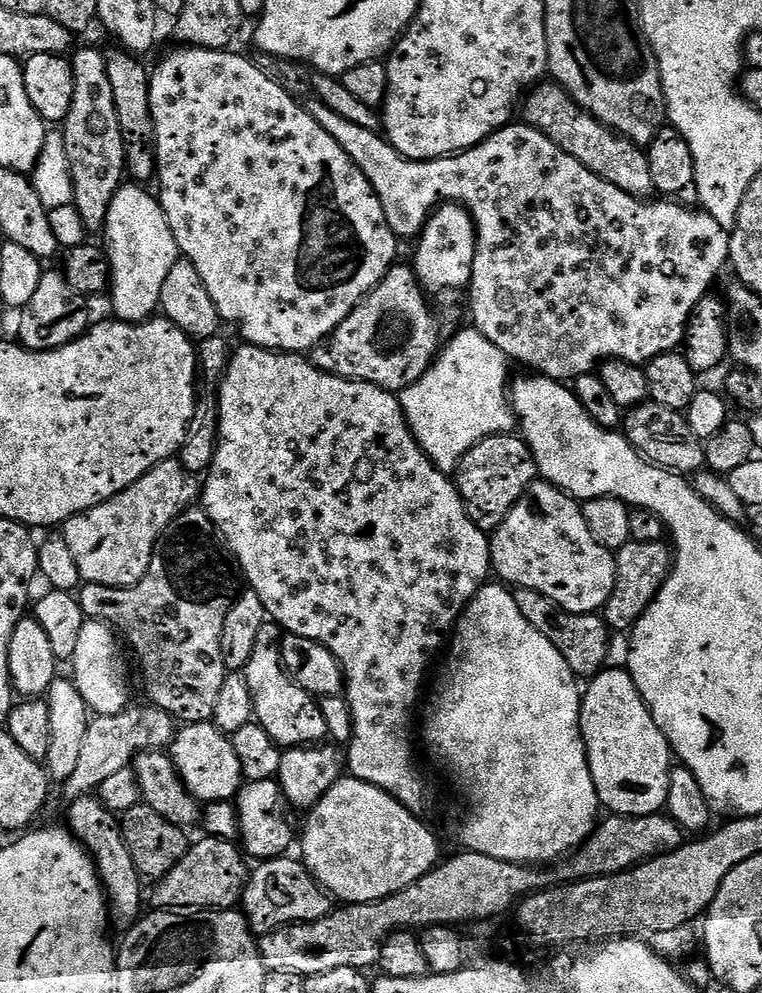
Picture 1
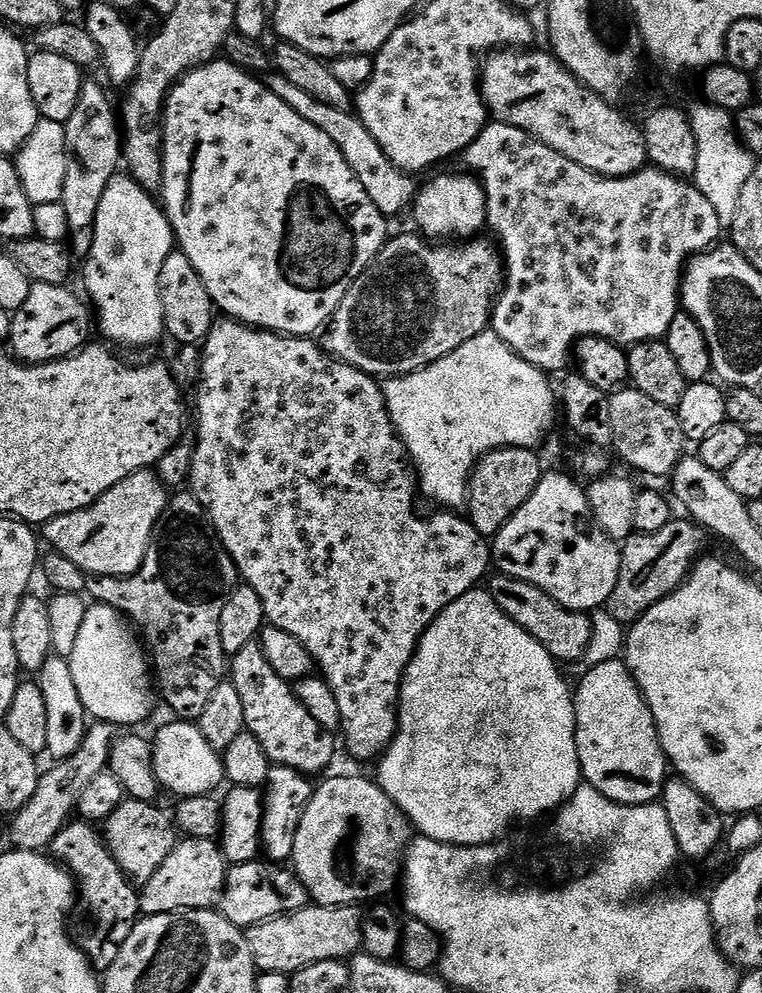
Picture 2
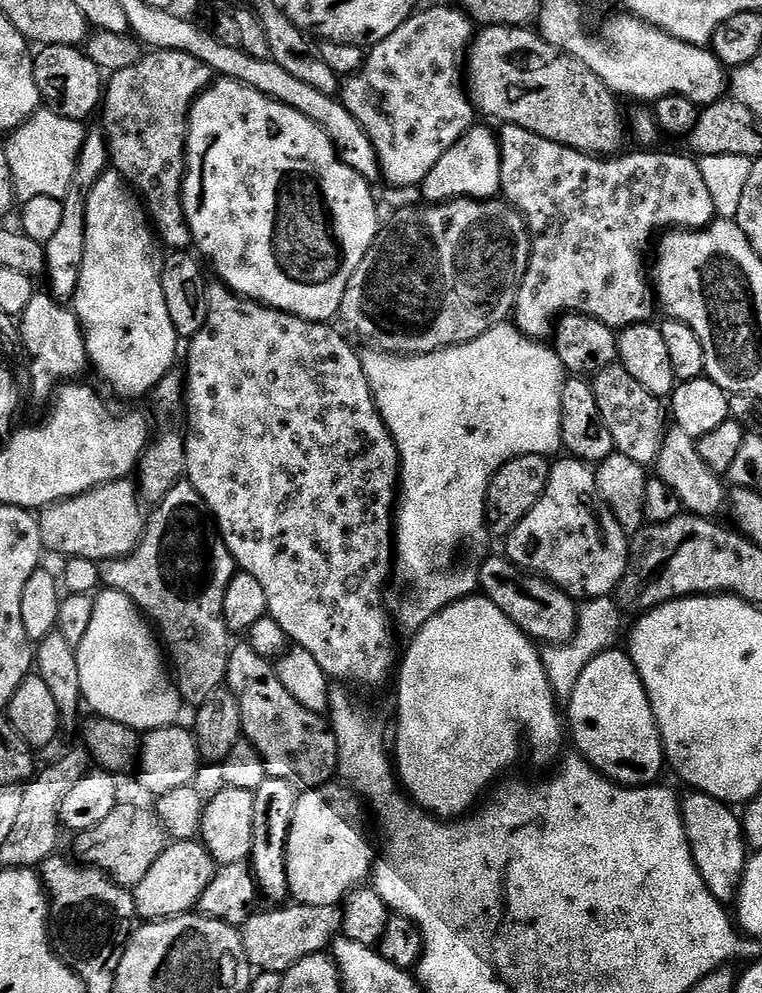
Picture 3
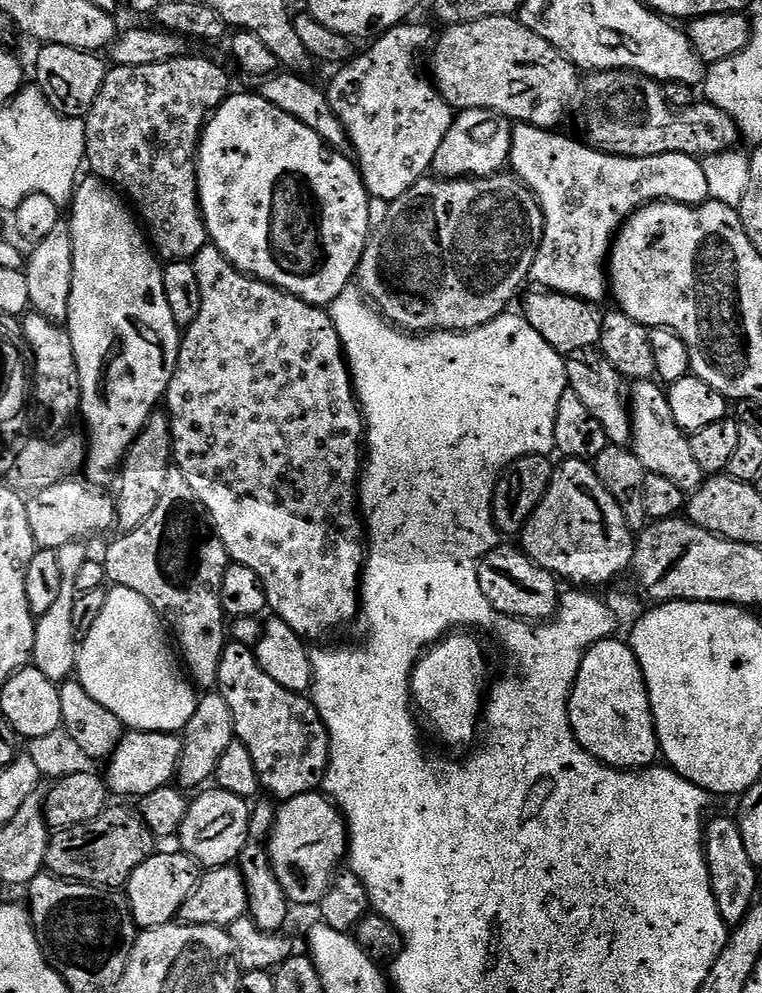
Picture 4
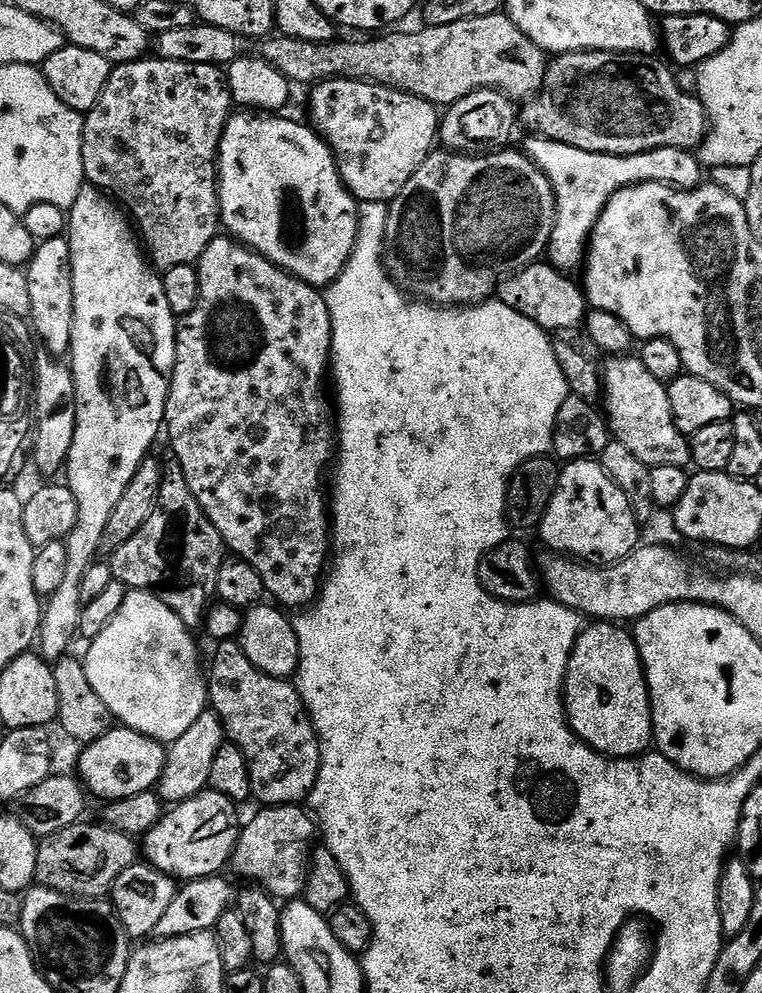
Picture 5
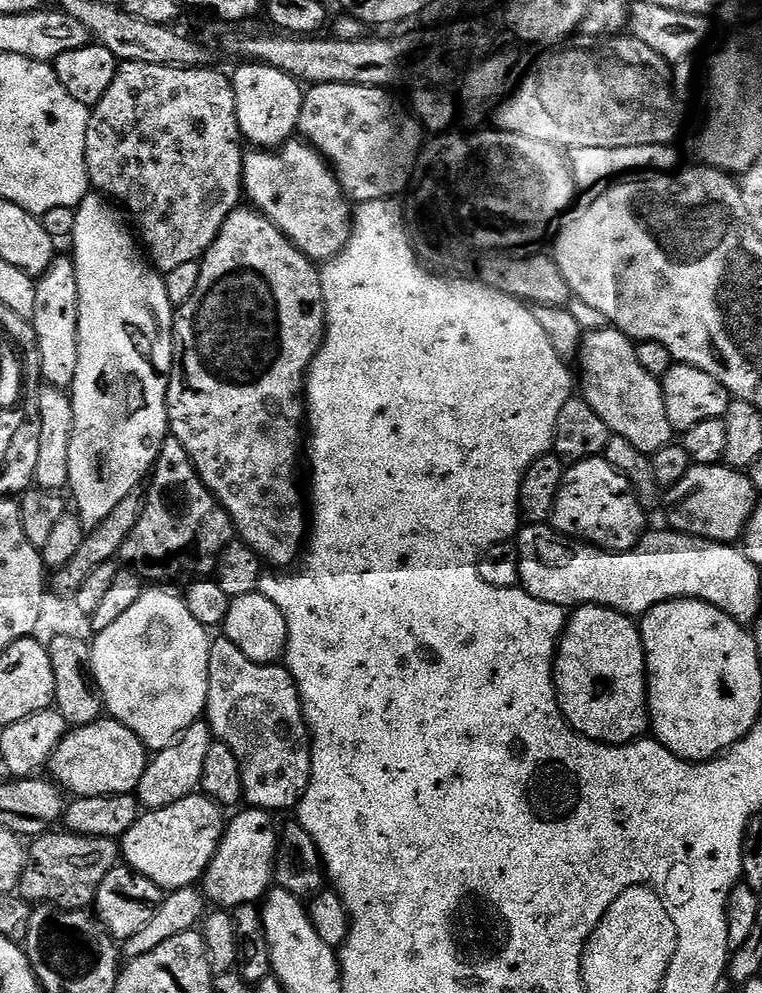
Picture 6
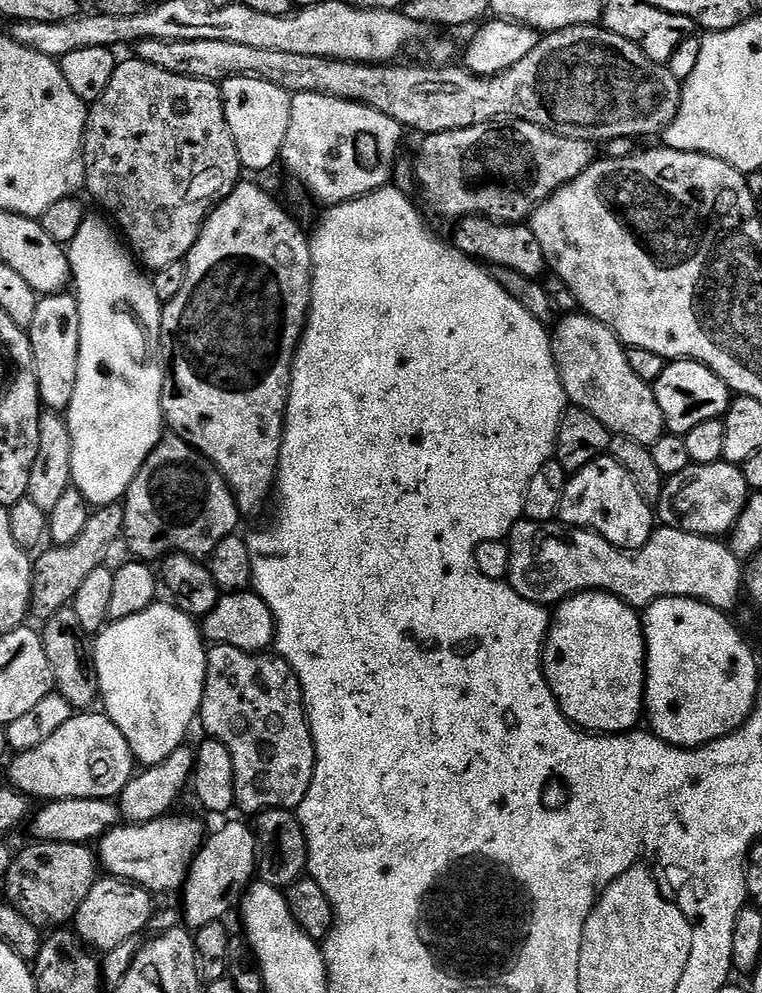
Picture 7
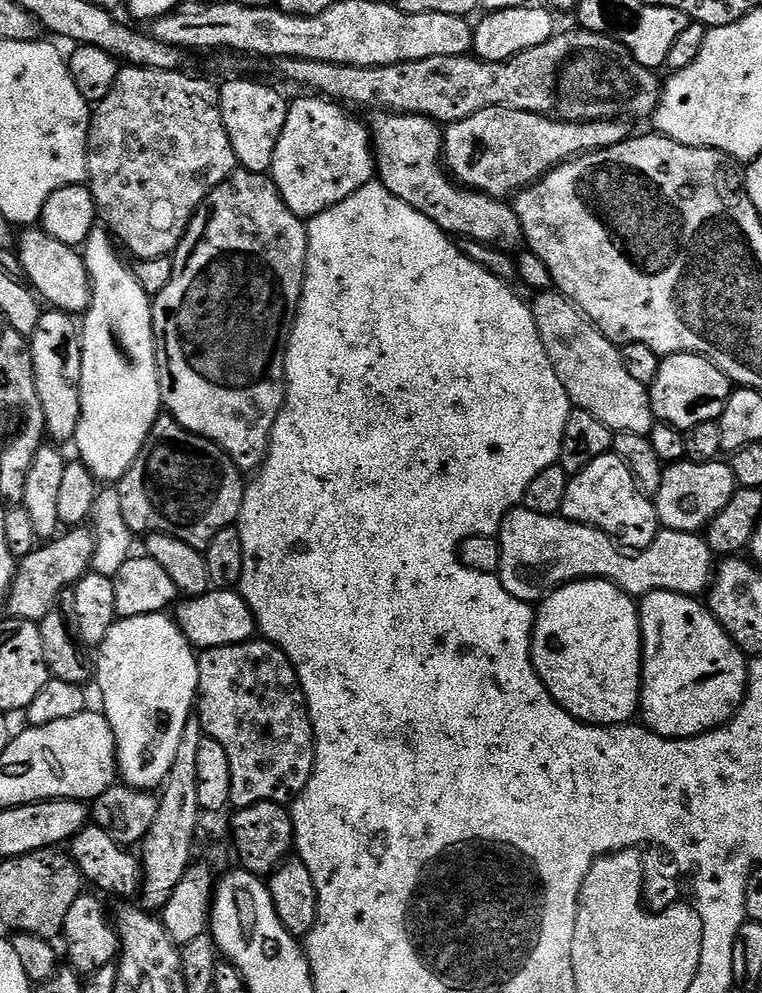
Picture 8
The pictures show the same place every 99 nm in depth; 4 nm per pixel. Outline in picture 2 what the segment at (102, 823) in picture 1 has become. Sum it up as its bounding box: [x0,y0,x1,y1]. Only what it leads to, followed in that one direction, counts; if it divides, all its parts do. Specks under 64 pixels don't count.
[50,818,141,974]

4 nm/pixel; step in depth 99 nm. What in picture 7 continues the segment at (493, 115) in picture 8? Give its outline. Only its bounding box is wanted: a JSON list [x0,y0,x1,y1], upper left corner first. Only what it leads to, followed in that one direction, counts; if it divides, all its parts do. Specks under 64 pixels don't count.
[414,120,598,224]

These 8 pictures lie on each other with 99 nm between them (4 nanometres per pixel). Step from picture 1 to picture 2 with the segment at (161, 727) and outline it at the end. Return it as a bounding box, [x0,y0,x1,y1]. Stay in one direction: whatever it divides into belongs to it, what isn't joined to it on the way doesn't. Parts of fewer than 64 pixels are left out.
[12,722,114,852]

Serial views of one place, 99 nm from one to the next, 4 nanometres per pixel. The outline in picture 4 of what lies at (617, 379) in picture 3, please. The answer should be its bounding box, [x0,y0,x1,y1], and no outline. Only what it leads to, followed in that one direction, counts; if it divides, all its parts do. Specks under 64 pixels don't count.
[565,348,632,448]

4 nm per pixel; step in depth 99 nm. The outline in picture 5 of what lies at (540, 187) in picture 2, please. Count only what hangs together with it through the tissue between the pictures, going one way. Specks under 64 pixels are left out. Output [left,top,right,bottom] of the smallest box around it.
[522,134,702,274]

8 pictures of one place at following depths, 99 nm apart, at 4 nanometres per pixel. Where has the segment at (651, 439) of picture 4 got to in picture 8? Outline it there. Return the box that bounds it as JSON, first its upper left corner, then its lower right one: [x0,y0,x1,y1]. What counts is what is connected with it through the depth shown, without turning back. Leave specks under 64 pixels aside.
[530,292,654,436]

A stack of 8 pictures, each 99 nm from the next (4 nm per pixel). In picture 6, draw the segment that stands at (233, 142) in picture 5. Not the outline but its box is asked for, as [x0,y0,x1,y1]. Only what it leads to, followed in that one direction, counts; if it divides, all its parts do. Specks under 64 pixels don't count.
[242,138,352,262]

